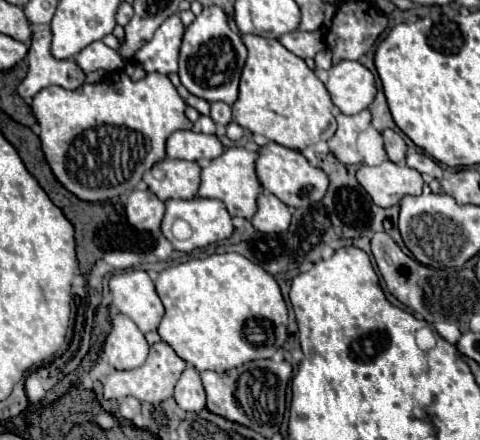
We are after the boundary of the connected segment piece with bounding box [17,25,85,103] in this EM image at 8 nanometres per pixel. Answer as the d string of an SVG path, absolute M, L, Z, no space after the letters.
M33 27L33 43L27 55L29 71L17 93L31 103L31 99L45 87L59 85L63 89L77 89L85 81L85 73L73 59L55 59L51 55L51 31L47 27Z

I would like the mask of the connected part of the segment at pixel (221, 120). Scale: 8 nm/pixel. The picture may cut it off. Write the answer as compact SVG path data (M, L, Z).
M211 103L211 119L215 125L229 125L231 119L231 107L227 103Z

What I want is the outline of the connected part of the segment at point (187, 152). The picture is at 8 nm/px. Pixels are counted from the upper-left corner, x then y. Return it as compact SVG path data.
M175 131L167 139L167 157L185 161L211 161L223 153L223 145L215 135L195 131Z

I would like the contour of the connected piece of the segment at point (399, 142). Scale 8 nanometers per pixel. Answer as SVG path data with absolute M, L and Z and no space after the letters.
M385 129L383 131L383 139L385 139L385 151L387 151L387 157L397 163L397 165L405 165L405 151L407 151L407 145L405 141L401 139L399 133L391 131L391 129Z

